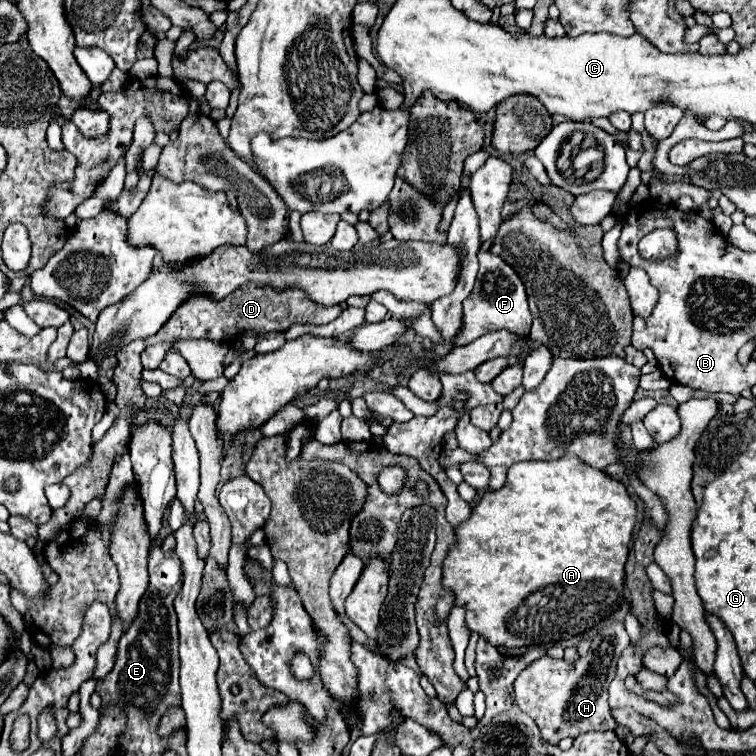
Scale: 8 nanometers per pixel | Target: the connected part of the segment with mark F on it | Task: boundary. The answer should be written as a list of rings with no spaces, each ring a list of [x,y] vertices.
[[[483,250],[477,256],[479,256],[477,282],[469,298],[465,298],[463,302],[463,328],[461,328],[461,334],[453,338],[453,344],[465,346],[491,330],[509,330],[517,334],[519,338],[527,338],[529,328],[531,328],[531,314],[529,314],[525,286],[521,278],[499,256],[491,252],[483,252]]]

